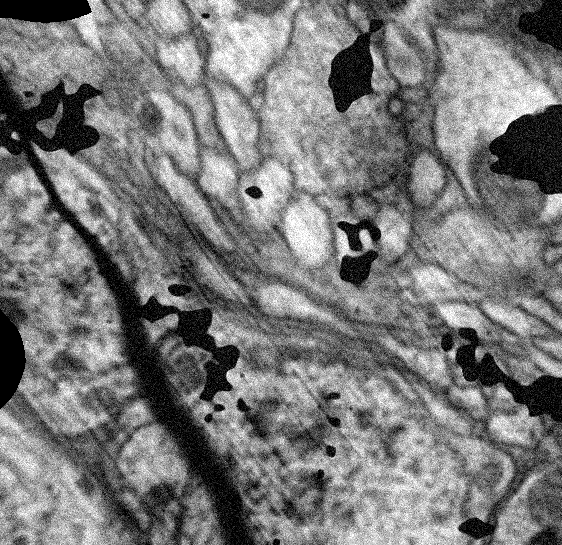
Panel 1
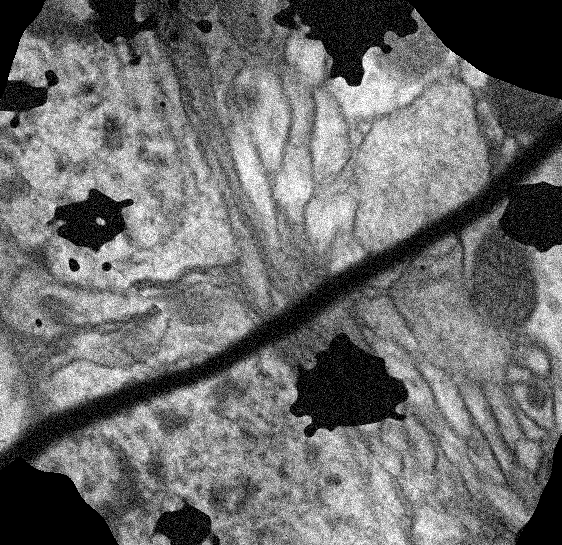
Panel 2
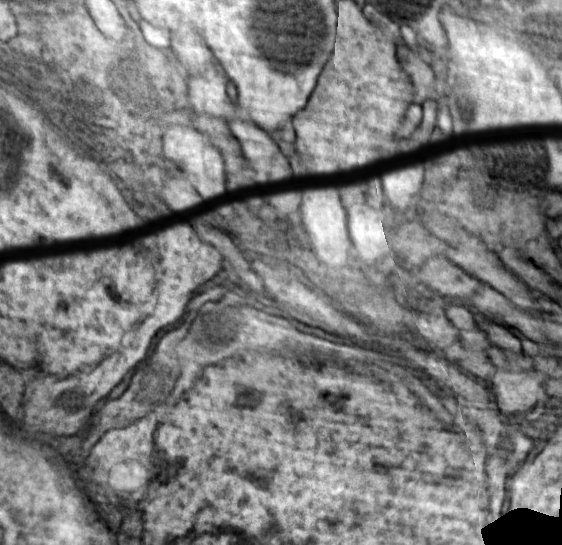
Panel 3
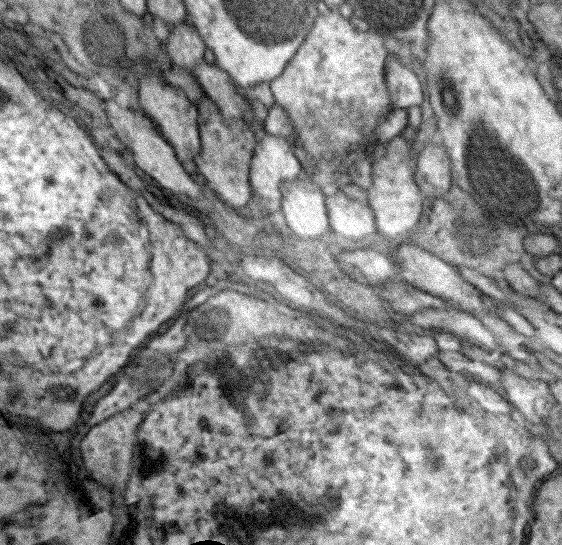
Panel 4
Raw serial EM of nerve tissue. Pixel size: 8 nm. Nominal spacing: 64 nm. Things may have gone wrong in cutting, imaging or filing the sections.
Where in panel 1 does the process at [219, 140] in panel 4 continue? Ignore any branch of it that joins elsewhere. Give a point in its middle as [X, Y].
[218, 180]

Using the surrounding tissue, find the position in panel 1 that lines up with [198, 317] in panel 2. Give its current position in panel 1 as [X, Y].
[195, 378]

